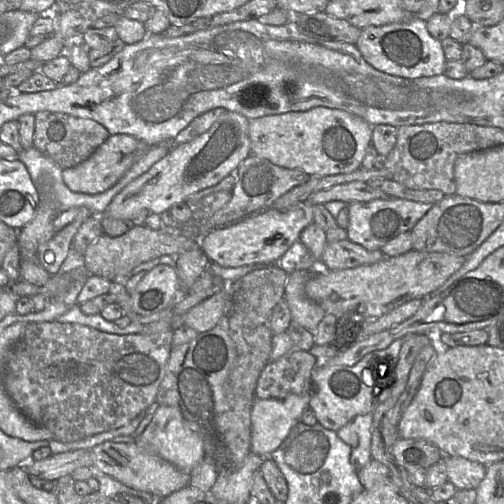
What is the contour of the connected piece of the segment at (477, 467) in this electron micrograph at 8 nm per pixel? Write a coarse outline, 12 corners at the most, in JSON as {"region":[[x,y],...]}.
{"region":[[443,456],[448,481],[458,490],[477,489],[487,466]]}

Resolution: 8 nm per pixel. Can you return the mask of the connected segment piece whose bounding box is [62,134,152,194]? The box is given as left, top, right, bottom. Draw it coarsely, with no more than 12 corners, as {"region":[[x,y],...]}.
{"region":[[110,135],[84,162],[63,170],[74,192],[110,189],[149,145]]}

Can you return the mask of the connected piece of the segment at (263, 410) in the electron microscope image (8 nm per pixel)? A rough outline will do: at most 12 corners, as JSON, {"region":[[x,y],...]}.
{"region":[[311,392],[255,399],[250,451],[269,458],[309,409]]}

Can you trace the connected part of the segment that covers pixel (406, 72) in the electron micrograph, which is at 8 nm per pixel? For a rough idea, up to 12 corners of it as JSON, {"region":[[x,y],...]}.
{"region":[[426,21],[361,29],[373,68],[403,78],[444,73],[441,41]]}

